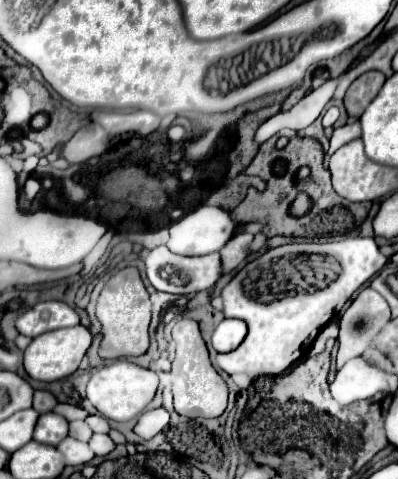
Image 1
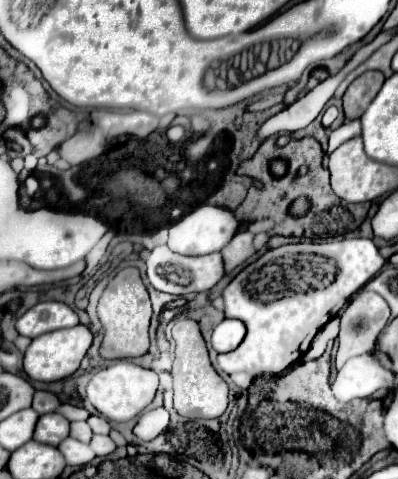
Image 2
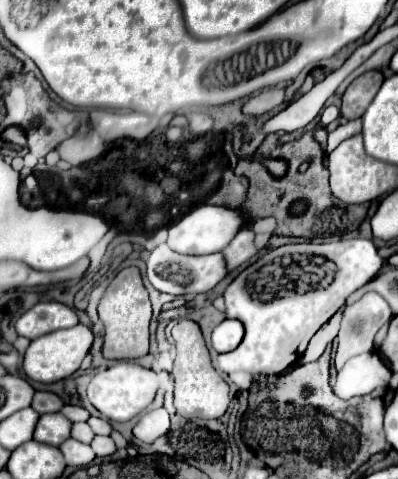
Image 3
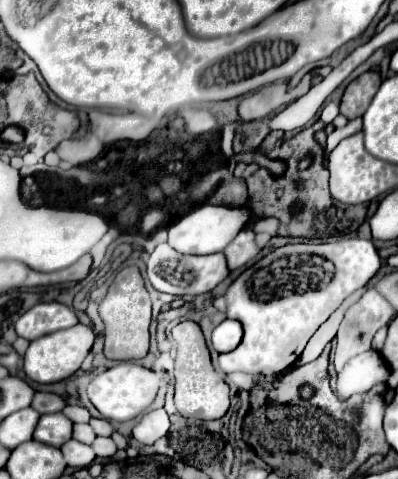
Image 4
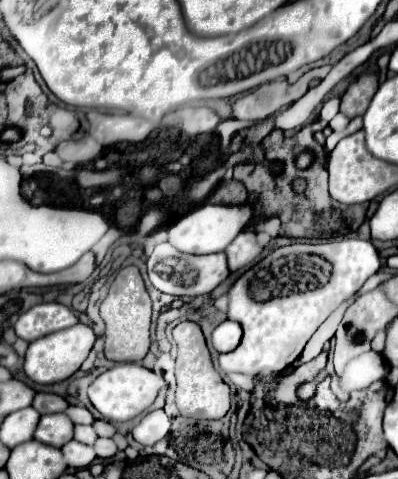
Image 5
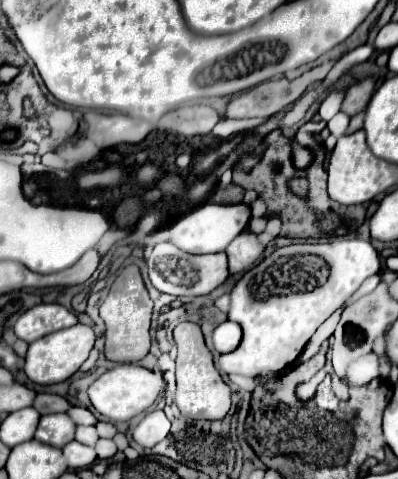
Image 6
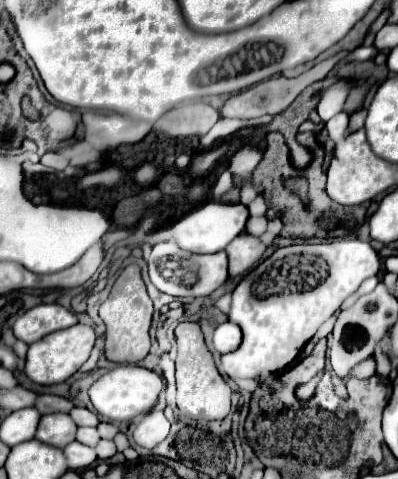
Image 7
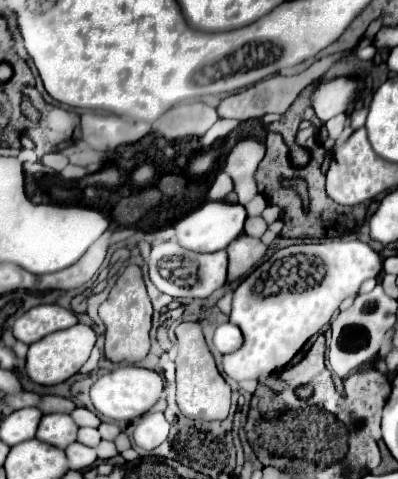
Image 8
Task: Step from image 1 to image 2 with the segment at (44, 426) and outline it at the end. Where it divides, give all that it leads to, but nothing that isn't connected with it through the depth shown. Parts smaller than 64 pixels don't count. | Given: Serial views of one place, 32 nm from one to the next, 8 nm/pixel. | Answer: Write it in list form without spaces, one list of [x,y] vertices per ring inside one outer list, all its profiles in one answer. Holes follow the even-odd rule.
[[[56,412],[52,414],[42,414],[38,418],[36,430],[34,430],[34,440],[50,446],[58,446],[60,440],[68,436],[68,420]]]

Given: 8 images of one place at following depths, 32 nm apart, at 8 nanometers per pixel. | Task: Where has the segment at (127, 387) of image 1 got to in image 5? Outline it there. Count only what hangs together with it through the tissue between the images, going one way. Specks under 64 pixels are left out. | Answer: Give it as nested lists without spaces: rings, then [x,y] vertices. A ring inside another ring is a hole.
[[[120,362],[114,368],[102,372],[90,386],[88,386],[88,398],[94,404],[94,408],[102,414],[108,422],[126,422],[142,414],[150,404],[154,402],[158,390],[162,386],[162,380],[148,368],[136,364],[136,362]]]

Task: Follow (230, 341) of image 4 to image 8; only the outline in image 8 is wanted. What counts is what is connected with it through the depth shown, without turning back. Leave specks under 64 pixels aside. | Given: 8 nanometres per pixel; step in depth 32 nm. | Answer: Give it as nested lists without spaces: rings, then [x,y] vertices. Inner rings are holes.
[[[222,324],[216,328],[214,332],[214,346],[220,354],[230,354],[230,352],[236,352],[242,344],[242,332],[236,324]]]

